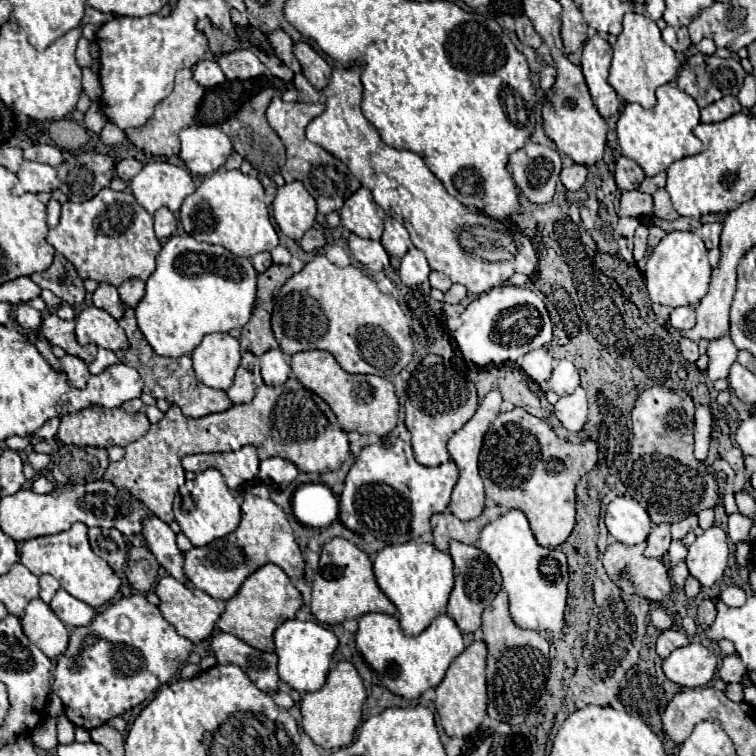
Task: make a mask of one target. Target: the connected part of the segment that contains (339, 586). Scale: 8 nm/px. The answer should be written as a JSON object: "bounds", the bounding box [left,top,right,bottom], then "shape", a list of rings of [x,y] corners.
{"bounds":[312,538,396,624],"shape":[[[332,538],[320,554],[320,570],[312,584],[312,614],[322,624],[340,624],[348,618],[360,618],[368,612],[384,612],[394,616],[396,606],[382,594],[376,584],[370,558],[346,538]]]}

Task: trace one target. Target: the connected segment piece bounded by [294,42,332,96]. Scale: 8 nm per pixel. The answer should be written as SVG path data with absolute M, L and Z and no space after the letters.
M296 42L294 44L294 52L296 52L296 58L300 60L302 64L302 74L308 78L308 82L320 92L322 96L322 90L328 86L330 82L330 74L332 74L332 68L328 66L328 62L306 42Z

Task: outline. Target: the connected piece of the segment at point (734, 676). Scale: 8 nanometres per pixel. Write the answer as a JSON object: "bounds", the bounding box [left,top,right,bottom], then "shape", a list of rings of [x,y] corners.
{"bounds":[718,654,746,682],"shape":[[[728,654],[722,660],[722,668],[718,670],[718,674],[720,674],[720,678],[724,682],[740,682],[742,676],[746,674],[746,668],[744,668],[744,664],[742,664],[738,654]]]}

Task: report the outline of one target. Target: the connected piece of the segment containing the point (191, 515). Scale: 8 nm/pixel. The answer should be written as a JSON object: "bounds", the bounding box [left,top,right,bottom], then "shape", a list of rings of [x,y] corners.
{"bounds":[173,468,240,546],"shape":[[[216,468],[198,472],[192,480],[186,480],[186,494],[177,493],[173,502],[173,512],[180,530],[190,538],[194,546],[206,546],[208,542],[234,532],[240,524],[240,504],[228,490],[224,476]]]}

